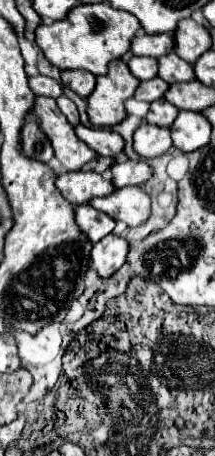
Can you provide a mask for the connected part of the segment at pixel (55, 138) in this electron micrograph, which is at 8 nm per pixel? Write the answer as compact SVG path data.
M37 98L31 114L39 118L39 124L53 144L57 160L67 170L81 170L87 162L97 160L97 152L77 138L73 126L67 122L53 98Z

